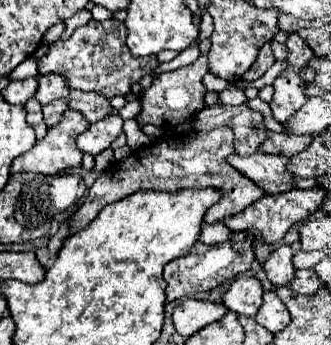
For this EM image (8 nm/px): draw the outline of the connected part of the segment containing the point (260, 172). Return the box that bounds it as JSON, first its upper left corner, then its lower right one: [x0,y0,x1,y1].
[228,153,294,195]

